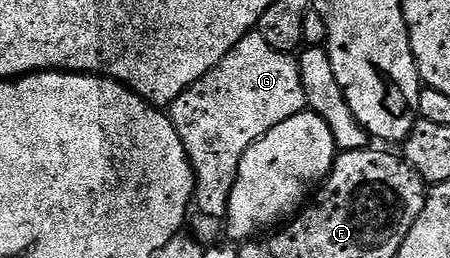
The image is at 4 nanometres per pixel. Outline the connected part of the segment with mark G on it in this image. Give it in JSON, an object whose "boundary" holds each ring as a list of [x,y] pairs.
{"boundary":[[[253,32],[246,35],[242,40],[238,40],[238,44],[234,44],[234,48],[230,48],[230,52],[226,52],[226,56],[222,56],[222,60],[218,60],[218,64],[214,68],[210,68],[210,72],[206,72],[206,76],[202,76],[202,80],[190,84],[190,88],[186,88],[186,92],[182,92],[182,96],[178,96],[178,100],[172,102],[170,117],[174,128],[178,132],[178,136],[182,140],[182,148],[186,148],[186,156],[192,165],[192,175],[196,177],[196,192],[194,195],[195,209],[209,216],[218,217],[221,220],[227,219],[228,209],[230,208],[230,192],[236,183],[238,168],[242,164],[242,156],[244,153],[246,153],[258,139],[262,136],[266,136],[266,132],[270,132],[270,128],[278,128],[278,124],[282,124],[282,120],[290,120],[290,116],[298,116],[299,114],[305,113],[307,105],[306,92],[302,88],[299,61],[291,54],[283,54],[274,48],[270,48],[270,44],[266,44],[266,40],[262,40],[262,36],[259,32]]]}

